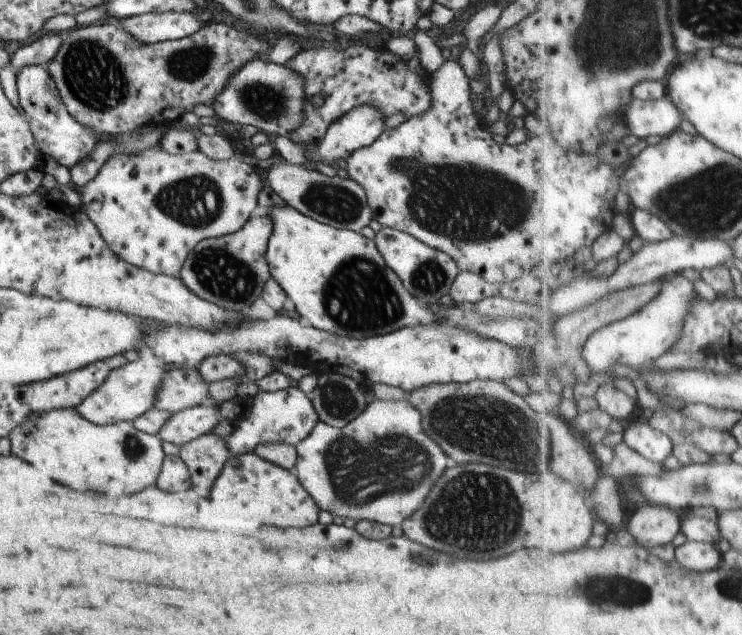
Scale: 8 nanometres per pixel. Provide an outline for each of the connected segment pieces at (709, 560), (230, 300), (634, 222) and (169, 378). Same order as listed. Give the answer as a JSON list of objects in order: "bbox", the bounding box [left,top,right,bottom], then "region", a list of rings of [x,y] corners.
[{"bbox":[674,540,723,572],"region":[[[685,540],[674,549],[674,554],[681,566],[695,572],[707,572],[723,566],[723,554],[717,549],[717,544]]]},{"bbox":[179,211,271,314],"region":[[[257,211],[239,230],[222,237],[201,239],[183,259],[179,280],[200,299],[226,311],[246,314],[259,298],[263,285],[271,279],[264,257],[271,229],[270,219]]]},{"bbox":[628,208,675,243],"region":[[[631,208],[628,217],[634,233],[639,234],[645,243],[656,243],[675,236],[661,218],[646,210]]]},{"bbox":[152,368,208,413],"region":[[[170,368],[169,372],[164,372],[152,408],[176,413],[196,407],[207,398],[208,384],[203,381],[197,369]]]}]

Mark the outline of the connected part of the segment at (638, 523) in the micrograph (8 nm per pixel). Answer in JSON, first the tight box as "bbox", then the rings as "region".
{"bbox":[627,503,682,549],"region":[[[645,503],[633,512],[627,528],[637,544],[650,549],[673,542],[677,532],[682,530],[682,524],[677,510]]]}

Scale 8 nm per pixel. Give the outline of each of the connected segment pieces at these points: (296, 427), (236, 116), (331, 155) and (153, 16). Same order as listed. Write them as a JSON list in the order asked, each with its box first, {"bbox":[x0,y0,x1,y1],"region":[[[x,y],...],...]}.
[{"bbox":[224,382,318,455],"region":[[[292,382],[287,388],[268,393],[257,392],[248,397],[243,411],[232,421],[233,432],[224,438],[231,455],[251,453],[259,443],[286,442],[296,445],[310,434],[318,421],[311,401]]]},{"bbox":[210,54,305,136],"region":[[[255,54],[255,57],[246,60],[226,80],[210,107],[215,118],[231,122],[236,128],[249,124],[265,134],[286,136],[304,122],[305,103],[303,77],[294,73],[287,65],[261,60]]]},{"bbox":[303,103,386,170],"region":[[[363,103],[354,106],[354,109],[348,110],[342,117],[336,118],[327,125],[323,136],[317,143],[316,151],[313,153],[305,151],[307,164],[303,166],[309,170],[312,169],[311,164],[315,164],[315,162],[322,162],[332,166],[337,158],[348,157],[358,148],[369,146],[384,131],[385,119],[386,116],[380,113],[379,108],[376,109],[375,105]]]},{"bbox":[117,13,202,43],"region":[[[143,13],[131,15],[117,21],[128,35],[140,43],[159,43],[188,39],[199,27],[202,21],[191,13]]]}]

